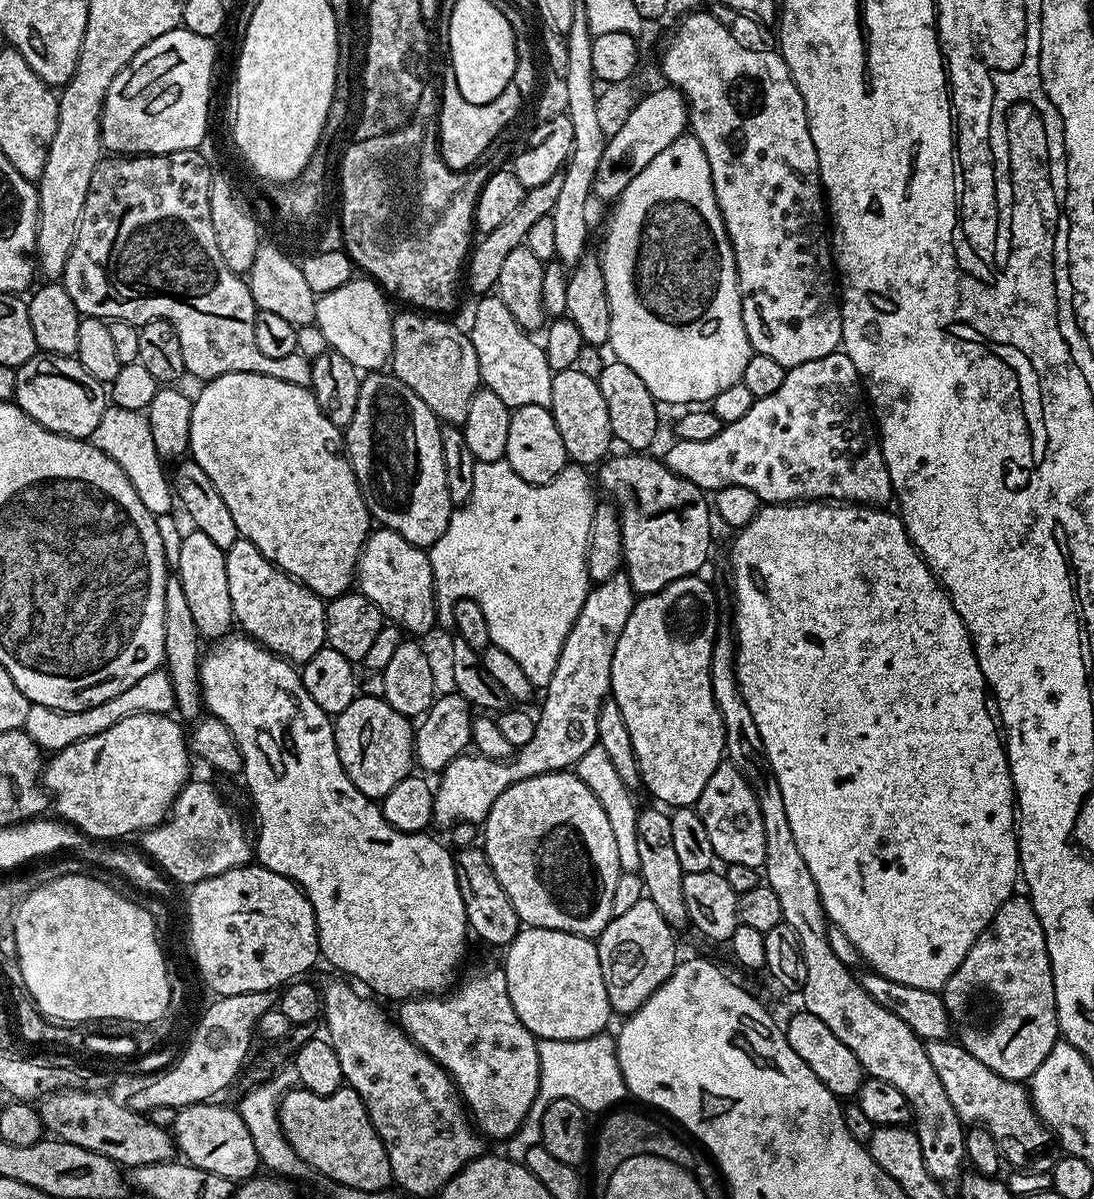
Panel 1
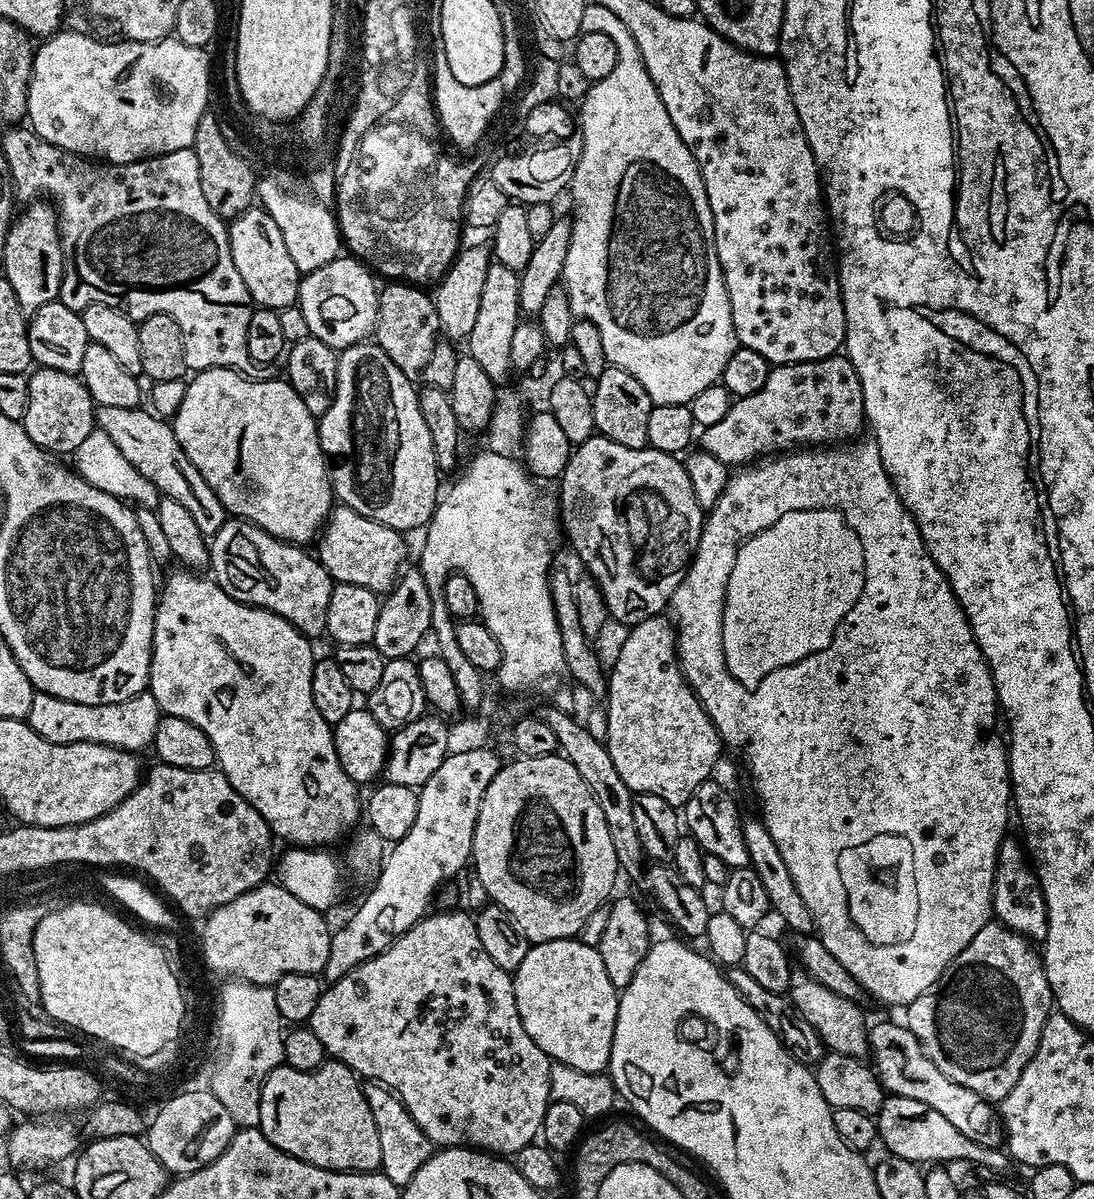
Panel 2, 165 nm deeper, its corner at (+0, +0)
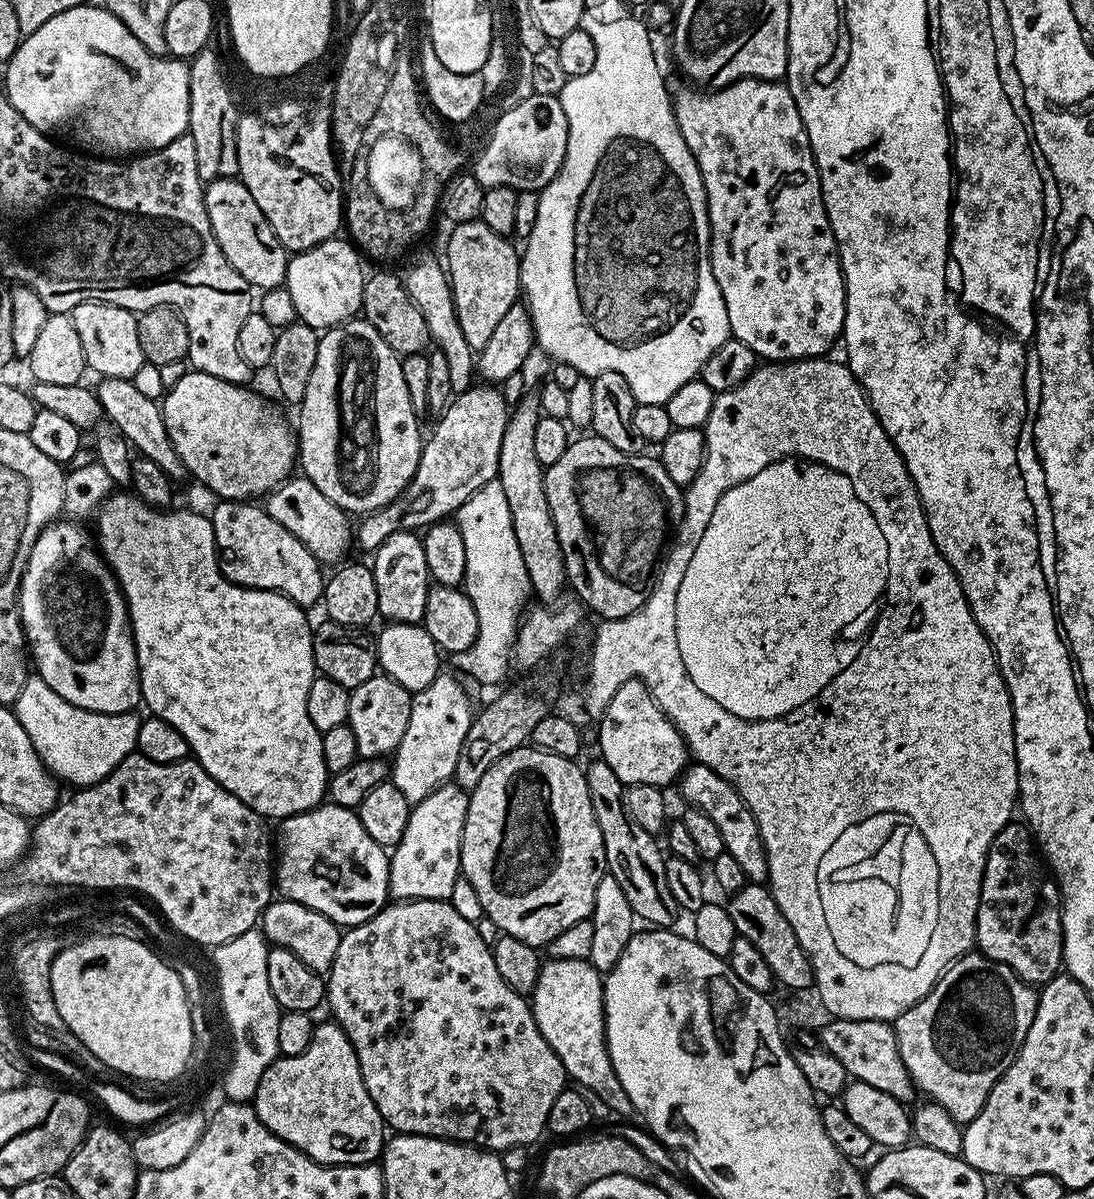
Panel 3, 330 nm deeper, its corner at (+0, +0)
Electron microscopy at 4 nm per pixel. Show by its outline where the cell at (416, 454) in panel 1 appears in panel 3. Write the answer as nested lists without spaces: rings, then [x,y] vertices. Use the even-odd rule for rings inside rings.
[[[360,318],[327,329],[318,342],[314,371],[298,406],[298,468],[304,477],[318,486],[318,490],[322,490],[322,494],[326,494],[326,498],[330,498],[330,502],[349,514],[367,514],[385,508],[406,490],[410,478],[414,478],[414,470],[418,470],[422,435],[400,362],[401,357],[386,346],[378,330]]]

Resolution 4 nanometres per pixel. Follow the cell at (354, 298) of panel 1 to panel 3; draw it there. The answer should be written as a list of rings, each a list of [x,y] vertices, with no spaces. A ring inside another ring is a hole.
[[[333,238],[289,259],[284,284],[294,298],[299,323],[317,330],[327,330],[359,317],[362,312],[362,290],[366,272],[360,269],[361,253],[355,243]]]

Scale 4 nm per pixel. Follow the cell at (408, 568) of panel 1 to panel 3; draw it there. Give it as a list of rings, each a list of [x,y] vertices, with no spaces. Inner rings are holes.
[[[303,474],[293,475],[263,497],[262,507],[274,522],[286,526],[286,530],[290,530],[290,534],[294,534],[294,538],[298,538],[298,542],[302,542],[321,565],[339,565],[347,557],[344,555],[351,550],[352,544],[354,548],[354,524],[348,521],[351,520],[349,513],[330,502],[330,498],[326,498],[326,494],[322,494],[322,490]]]

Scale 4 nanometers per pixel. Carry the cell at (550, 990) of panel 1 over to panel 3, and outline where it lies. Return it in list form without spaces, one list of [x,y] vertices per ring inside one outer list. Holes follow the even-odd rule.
[[[549,959],[545,961],[540,968],[538,982],[535,984],[535,990],[530,994],[530,1003],[532,1006],[532,1013],[535,1016],[535,1024],[542,1032],[542,1036],[546,1038],[546,1042],[550,1043],[551,1049],[554,1050],[559,1056],[559,1060],[563,1064],[565,1073],[572,1079],[572,1077],[577,1081],[574,1081],[580,1088],[586,1088],[592,1093],[598,1094],[598,1098],[602,1098],[602,1102],[607,1106],[609,1113],[613,1115],[618,1114],[624,1118],[628,1118],[631,1115],[635,1115],[635,1108],[633,1102],[630,1100],[629,1095],[626,1094],[622,1087],[621,1082],[618,1080],[618,1076],[613,1070],[612,1059],[609,1056],[607,1049],[607,1040],[605,1038],[605,1018],[604,1018],[604,990],[603,990],[603,977],[601,973],[597,971],[595,967],[587,960],[582,959]]]

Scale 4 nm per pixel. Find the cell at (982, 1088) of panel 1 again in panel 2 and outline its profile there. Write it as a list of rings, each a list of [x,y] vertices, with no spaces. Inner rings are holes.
[[[873,1023],[868,1033],[868,1046],[871,1063],[876,1075],[880,1077],[885,1093],[926,1102],[926,1106],[938,1110],[938,1114],[943,1114],[956,1129],[962,1130],[966,1138],[982,1146],[999,1148],[1005,1143],[1004,1121],[1000,1119],[997,1105],[979,1096],[975,1087],[968,1085],[967,1088],[966,1085],[951,1080],[948,1077],[951,1075],[924,1053],[924,1047],[920,1045],[918,1038],[914,1038],[914,1034],[903,1023]]]

